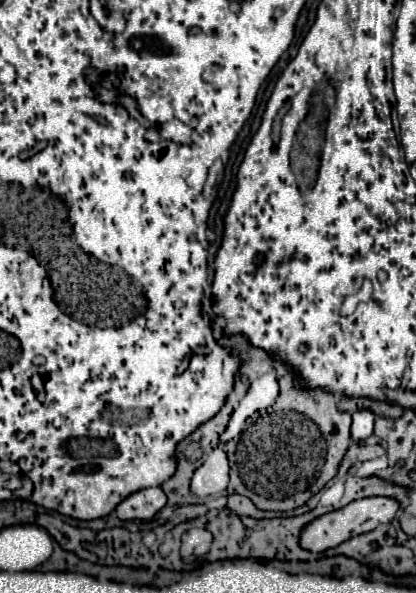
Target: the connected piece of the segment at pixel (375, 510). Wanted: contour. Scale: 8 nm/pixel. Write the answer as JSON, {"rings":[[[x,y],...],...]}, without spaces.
{"rings":[[[368,497],[368,499],[352,501],[350,505],[338,509],[338,511],[326,513],[326,515],[316,517],[314,521],[310,521],[300,533],[300,547],[308,549],[312,553],[322,553],[326,549],[338,547],[340,543],[344,543],[344,541],[348,541],[348,539],[352,539],[356,535],[368,533],[368,531],[372,531],[372,529],[376,529],[380,525],[390,523],[396,511],[398,511],[398,501],[394,501],[390,497]]]}

